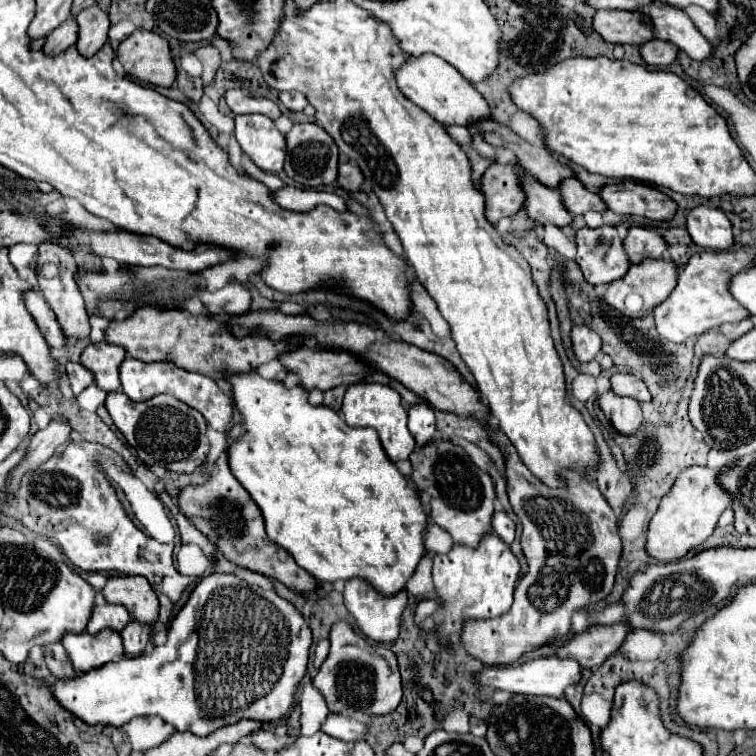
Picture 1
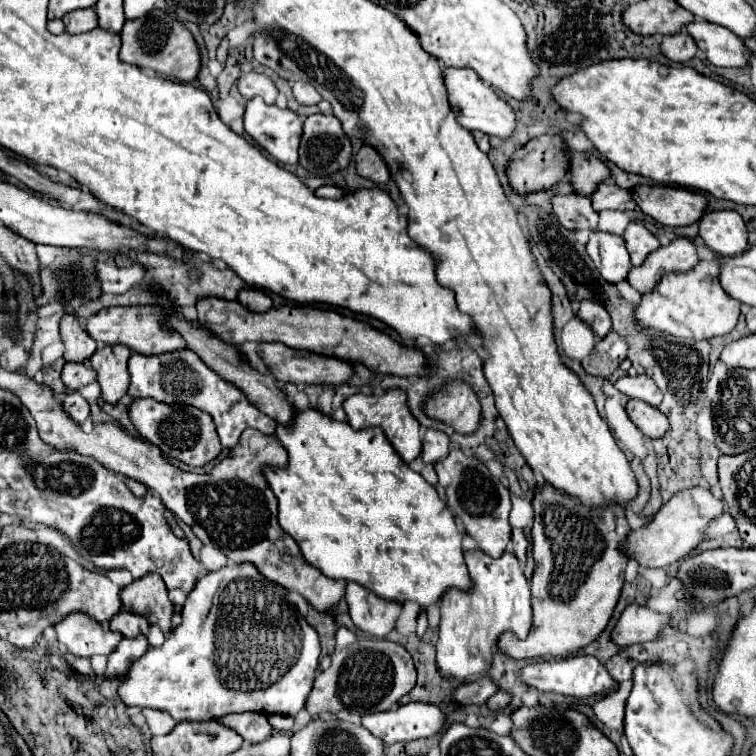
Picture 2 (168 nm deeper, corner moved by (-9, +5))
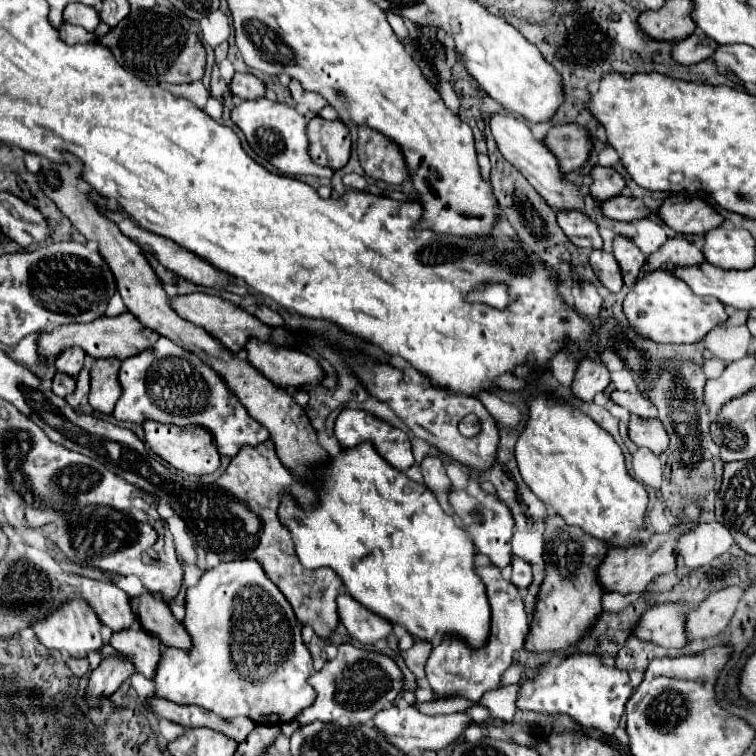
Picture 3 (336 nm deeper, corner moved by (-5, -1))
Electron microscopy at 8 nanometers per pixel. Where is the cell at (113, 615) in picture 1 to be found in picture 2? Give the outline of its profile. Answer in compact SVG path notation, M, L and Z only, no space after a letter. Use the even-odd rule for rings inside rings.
M121 610L109 624L113 632L121 632L125 638L135 638L139 634L147 636L149 634L149 622L143 616L137 616L133 612Z

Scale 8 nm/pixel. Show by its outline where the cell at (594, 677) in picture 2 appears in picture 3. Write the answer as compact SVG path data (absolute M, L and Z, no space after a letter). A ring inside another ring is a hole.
M571 654L561 660L561 664L543 664L535 678L525 680L517 708L547 712L547 714L569 714L577 724L587 728L599 728L605 734L613 734L625 712L625 702L631 696L629 674L619 668L605 668L599 656L593 654Z

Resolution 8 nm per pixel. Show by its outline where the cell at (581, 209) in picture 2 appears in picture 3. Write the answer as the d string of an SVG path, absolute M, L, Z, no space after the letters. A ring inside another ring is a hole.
M559 210L557 224L565 232L565 236L579 248L601 248L603 246L597 224L579 210Z

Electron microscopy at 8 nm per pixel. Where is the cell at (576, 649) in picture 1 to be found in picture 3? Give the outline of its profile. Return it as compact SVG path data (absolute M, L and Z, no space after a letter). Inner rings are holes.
M673 604L651 606L643 612L631 634L643 642L653 642L663 648L683 648L685 616Z

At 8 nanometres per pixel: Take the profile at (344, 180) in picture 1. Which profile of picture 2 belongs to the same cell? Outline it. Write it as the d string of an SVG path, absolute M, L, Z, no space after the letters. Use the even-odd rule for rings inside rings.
M363 146L357 154L357 174L363 178L369 178L375 184L385 184L391 180L391 174L387 172L387 164L383 164L383 158L379 158L379 152L371 146Z

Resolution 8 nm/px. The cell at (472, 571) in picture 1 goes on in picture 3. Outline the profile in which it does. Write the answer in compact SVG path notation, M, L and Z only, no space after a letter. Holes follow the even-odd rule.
M493 564L475 568L475 572L483 580L483 584L487 588L487 598L491 604L491 634L485 642L487 646L471 648L459 636L447 634L447 636L443 636L441 644L431 650L431 656L425 666L427 680L439 696L455 696L457 694L457 696L465 696L473 702L479 700L487 690L499 688L501 674L511 666L515 650L523 648L525 636L529 632L527 612L525 612L523 598L521 598L517 586L513 586L513 582L505 580L501 576L499 568L495 568Z

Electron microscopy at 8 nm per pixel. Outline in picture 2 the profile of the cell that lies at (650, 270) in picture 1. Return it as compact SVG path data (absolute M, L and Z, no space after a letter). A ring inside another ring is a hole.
M675 238L667 246L661 246L651 252L641 266L631 268L627 280L641 294L647 294L655 288L663 274L671 270L691 270L697 262L699 258L693 242L687 238Z

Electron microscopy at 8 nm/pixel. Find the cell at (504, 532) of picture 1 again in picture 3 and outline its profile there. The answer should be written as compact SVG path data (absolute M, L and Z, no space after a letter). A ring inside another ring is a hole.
M513 556L513 560L511 560L511 568L513 568L513 572L511 572L511 582L517 586L517 588L527 588L529 584L531 584L531 566L521 558L521 556Z

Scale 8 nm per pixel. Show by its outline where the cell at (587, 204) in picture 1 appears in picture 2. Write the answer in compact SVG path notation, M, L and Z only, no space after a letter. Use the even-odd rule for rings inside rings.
M607 182L595 190L595 194L591 196L591 202L597 212L601 212L601 210L635 210L637 204L631 194L633 194L631 190L625 190L613 182Z

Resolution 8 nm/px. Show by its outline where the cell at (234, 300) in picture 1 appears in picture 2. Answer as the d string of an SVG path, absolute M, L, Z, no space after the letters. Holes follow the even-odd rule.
M245 288L239 292L239 302L253 312L267 312L273 306L273 300L263 290Z

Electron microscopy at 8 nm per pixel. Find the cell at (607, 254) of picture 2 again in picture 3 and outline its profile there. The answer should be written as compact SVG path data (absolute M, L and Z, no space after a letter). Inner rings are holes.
M593 250L589 256L589 264L597 276L597 280L611 292L619 292L623 286L623 278L621 278L621 270L619 264L615 260L615 256L611 252L605 250Z

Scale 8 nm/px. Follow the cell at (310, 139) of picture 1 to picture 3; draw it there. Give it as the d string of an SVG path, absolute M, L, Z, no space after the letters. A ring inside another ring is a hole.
M319 116L311 118L307 124L309 154L319 166L341 170L351 154L349 128L341 120L323 120Z

